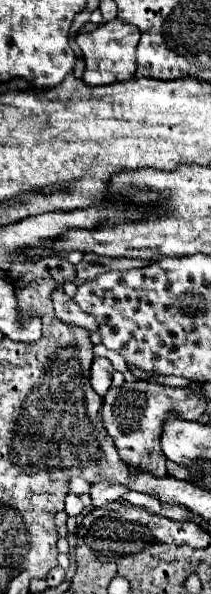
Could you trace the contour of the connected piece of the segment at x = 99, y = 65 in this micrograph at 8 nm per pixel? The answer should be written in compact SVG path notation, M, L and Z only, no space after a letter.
M120 19L108 21L102 27L96 27L96 31L80 33L76 37L76 43L86 59L86 71L82 81L86 85L110 85L116 81L132 79L136 75L136 45L140 39L140 31L132 27L130 23L122 23Z

